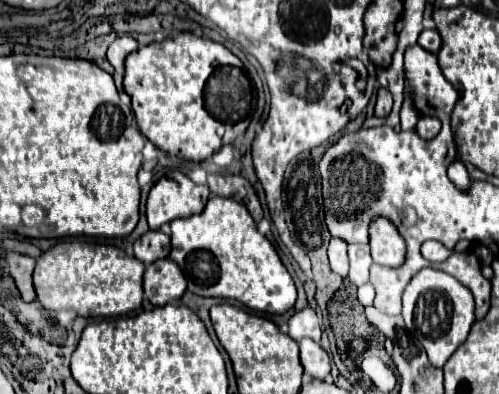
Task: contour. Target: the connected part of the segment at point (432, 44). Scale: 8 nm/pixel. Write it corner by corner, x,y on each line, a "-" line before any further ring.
424,29
418,37
418,45
430,53
438,53
440,51
440,35
436,29

